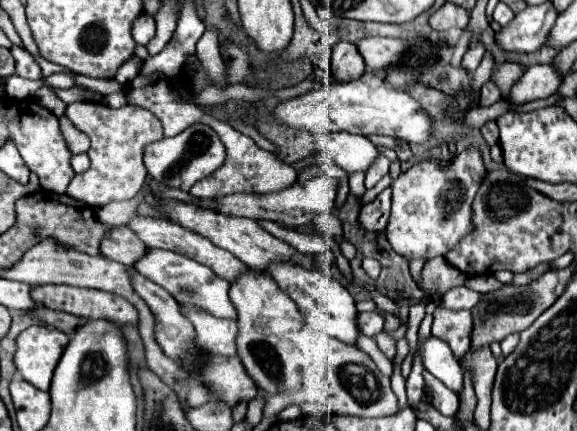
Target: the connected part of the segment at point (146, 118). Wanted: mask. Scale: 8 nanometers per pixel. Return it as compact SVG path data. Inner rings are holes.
M74 102L66 108L66 118L90 138L90 168L76 174L68 184L68 194L76 200L84 200L90 206L106 206L118 200L134 198L146 180L146 168L142 160L142 148L148 142L164 138L160 120L150 110L138 106L122 106L118 110L108 108L102 102Z

